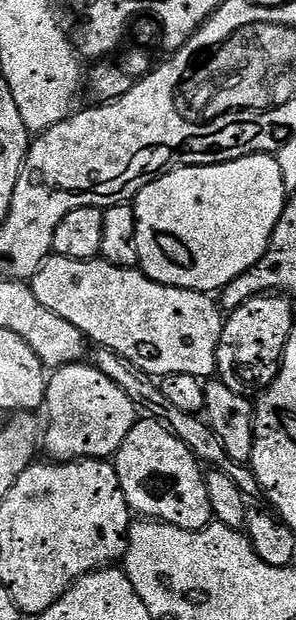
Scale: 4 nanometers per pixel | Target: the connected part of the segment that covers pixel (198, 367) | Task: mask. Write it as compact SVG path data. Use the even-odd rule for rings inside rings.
M57 255L47 257L38 268L32 288L36 299L40 299L48 311L56 311L60 319L68 319L68 323L72 323L72 327L79 329L95 346L119 353L128 359L128 363L136 363L136 367L150 374L151 378L171 377L174 373L203 379L215 376L218 367L216 347L220 343L224 313L219 302L209 293L162 285L146 276L141 268L118 269L101 259L77 261Z

